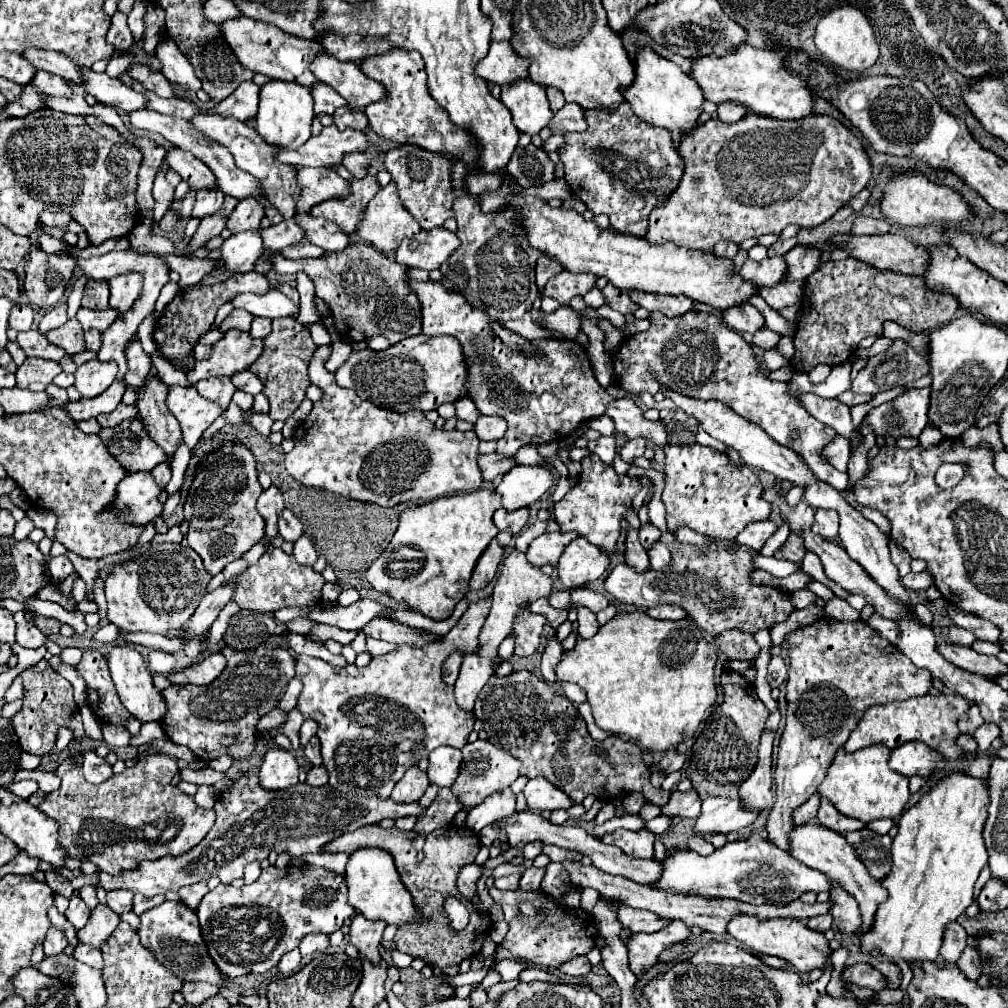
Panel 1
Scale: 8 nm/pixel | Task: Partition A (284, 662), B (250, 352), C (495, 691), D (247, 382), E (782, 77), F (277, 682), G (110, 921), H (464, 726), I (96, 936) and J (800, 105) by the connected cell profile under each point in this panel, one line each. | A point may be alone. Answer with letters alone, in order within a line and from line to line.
A F
B
C
D
E J
G I
H

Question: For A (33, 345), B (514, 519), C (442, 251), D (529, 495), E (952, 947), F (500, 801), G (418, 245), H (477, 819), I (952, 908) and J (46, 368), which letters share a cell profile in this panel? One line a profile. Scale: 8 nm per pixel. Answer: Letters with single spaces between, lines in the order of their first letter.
A
B
C G
D
E
F H
I
J

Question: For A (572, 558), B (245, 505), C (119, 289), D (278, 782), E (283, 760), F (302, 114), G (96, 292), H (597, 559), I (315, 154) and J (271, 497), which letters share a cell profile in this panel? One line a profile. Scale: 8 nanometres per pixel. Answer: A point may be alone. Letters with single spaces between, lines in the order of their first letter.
A H
B
C
D E
F
G
I
J

